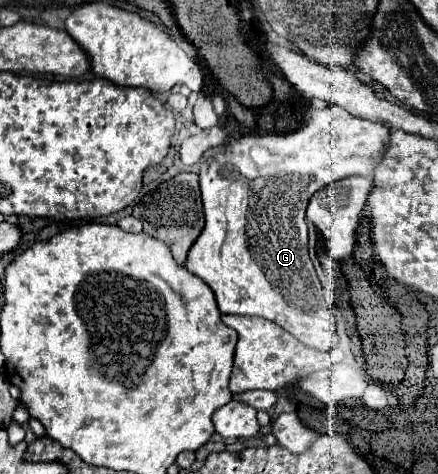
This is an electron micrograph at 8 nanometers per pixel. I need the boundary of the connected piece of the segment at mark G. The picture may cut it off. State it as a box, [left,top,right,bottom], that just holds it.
[186,105,390,351]

